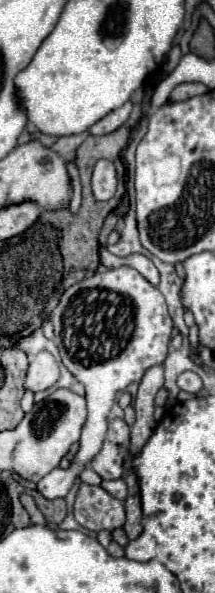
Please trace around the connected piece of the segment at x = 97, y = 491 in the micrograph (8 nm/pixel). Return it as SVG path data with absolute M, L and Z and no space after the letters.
M82 482L74 502L74 518L80 526L92 532L112 532L124 524L124 504L110 496L102 486Z

